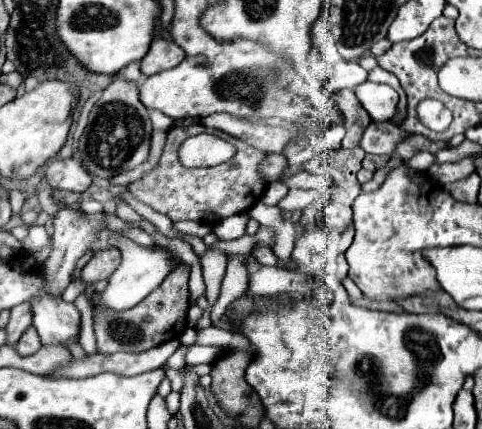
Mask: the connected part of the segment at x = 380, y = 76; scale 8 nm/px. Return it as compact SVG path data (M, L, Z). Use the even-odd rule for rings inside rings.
M376 68L376 70L372 70L372 72L370 72L368 80L372 80L372 82L382 82L382 84L392 86L392 88L400 94L400 102L406 102L406 94L404 94L404 90L402 90L402 86L400 86L398 78L396 78L396 76L392 76L388 70L380 70L380 68Z

